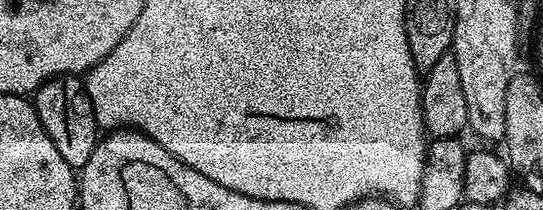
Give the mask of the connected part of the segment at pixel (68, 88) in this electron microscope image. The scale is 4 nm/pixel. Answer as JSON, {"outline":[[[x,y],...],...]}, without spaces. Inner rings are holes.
{"outline":[[[56,75],[36,91],[31,102],[37,110],[39,121],[43,121],[43,129],[47,129],[47,137],[55,141],[59,157],[63,157],[71,168],[85,167],[87,161],[91,161],[91,153],[97,148],[99,128],[84,82],[77,75]]]}

